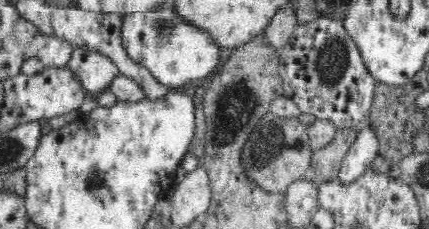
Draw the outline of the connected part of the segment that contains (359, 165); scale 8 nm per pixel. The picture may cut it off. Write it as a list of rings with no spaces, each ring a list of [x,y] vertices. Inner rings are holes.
[[[371,124],[356,132],[351,148],[347,151],[341,164],[337,179],[345,183],[358,179],[363,171],[370,168],[377,156],[379,141]]]

